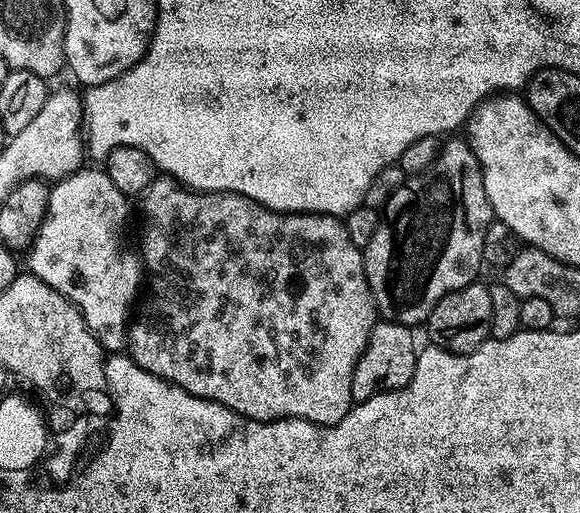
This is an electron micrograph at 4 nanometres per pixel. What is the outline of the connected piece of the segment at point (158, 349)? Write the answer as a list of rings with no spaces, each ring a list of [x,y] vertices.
[[[154,178],[151,183],[147,185],[145,191],[140,193],[139,201],[140,200],[142,228],[139,256],[143,261],[144,271],[147,273],[149,297],[147,297],[145,301],[143,301],[144,299],[140,301],[140,304],[142,303],[141,309],[139,309],[139,304],[127,329],[127,355],[143,370],[147,370],[151,374],[163,378],[169,384],[176,386],[176,388],[187,390],[193,396],[198,396],[204,400],[213,400],[217,404],[222,404],[231,410],[235,410],[240,416],[246,416],[252,420],[306,420],[312,424],[334,424],[343,419],[343,417],[352,410],[355,403],[353,395],[351,394],[351,374],[355,374],[355,366],[367,346],[367,338],[371,338],[371,330],[379,322],[377,303],[373,301],[371,286],[367,282],[365,258],[362,249],[357,248],[355,242],[351,242],[351,234],[347,234],[347,226],[345,225],[344,219],[336,216],[328,216],[327,214],[319,214],[318,212],[276,212],[267,206],[263,206],[259,202],[255,202],[251,198],[247,198],[242,192],[199,192],[185,187],[184,184],[172,178]]]

